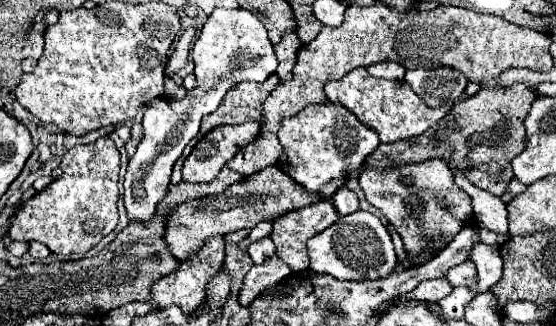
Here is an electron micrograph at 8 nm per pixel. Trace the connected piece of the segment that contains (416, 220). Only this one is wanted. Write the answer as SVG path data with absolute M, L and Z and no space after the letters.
M442 159L396 165L392 169L364 169L358 181L368 203L380 209L388 223L396 227L408 255L418 255L428 249L432 245L432 237L442 235L446 241L452 241L462 227L476 223L472 199L456 187L452 171Z

